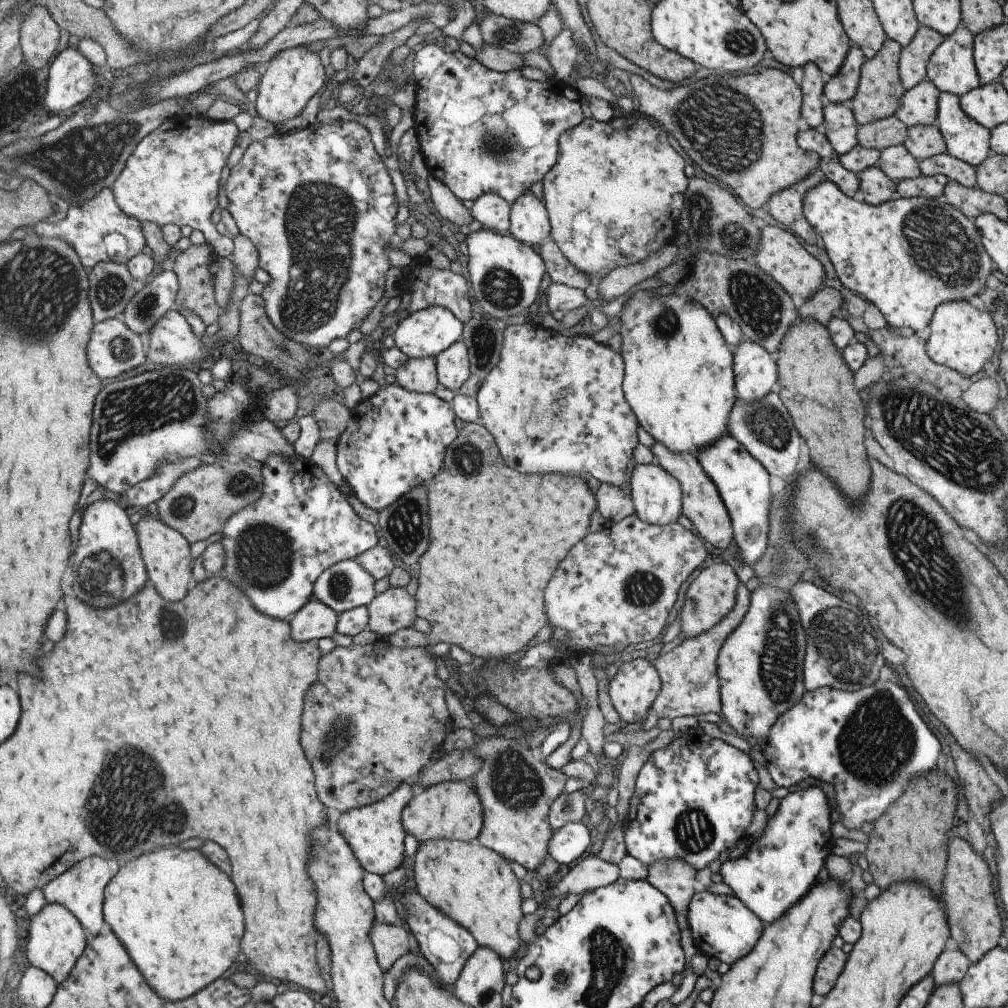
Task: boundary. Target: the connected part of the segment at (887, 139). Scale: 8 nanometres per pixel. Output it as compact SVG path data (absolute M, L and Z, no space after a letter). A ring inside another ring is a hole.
M894 114L856 125L856 141L866 149L882 151L901 145L905 135L906 126Z

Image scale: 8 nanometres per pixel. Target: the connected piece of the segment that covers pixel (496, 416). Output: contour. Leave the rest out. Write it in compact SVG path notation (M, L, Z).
M523 322L522 324L508 324L502 332L502 345L500 348L500 357L487 373L483 382L479 385L476 392L476 403L478 406L479 422L491 433L495 439L495 444L499 448L499 454L503 458L503 462L519 472L559 472L559 474L575 474L584 482L587 476L593 476L595 480L604 482L610 485L619 486L623 482L623 474L627 470L627 466L631 464L631 452L637 446L637 428L638 422L627 404L622 391L622 378L623 378L624 364L619 353L613 352L607 346L601 343L595 343L591 336L574 335L574 336L555 336L550 330L545 330L540 325L533 323Z

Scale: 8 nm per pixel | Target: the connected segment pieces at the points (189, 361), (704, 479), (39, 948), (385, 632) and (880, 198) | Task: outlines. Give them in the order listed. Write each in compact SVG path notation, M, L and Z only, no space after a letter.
M171 309L150 330L148 358L164 366L203 368L207 362L211 364L216 353L205 346L200 337L191 330L185 316Z
M655 440L650 451L655 456L654 462L664 468L679 483L681 491L680 514L686 516L687 520L695 526L696 534L716 548L727 547L732 537L732 526L728 512L723 506L717 488L703 472L697 459L688 452L673 452L664 444Z
M47 903L37 914L30 916L29 923L26 954L31 966L51 973L61 984L86 951L91 939L88 928L83 926L79 917L75 916L70 908L59 903Z
M387 588L387 590L375 595L371 602L365 606L368 612L366 629L377 633L381 638L387 638L400 628L410 627L411 620L417 616L414 613L415 603L414 596L410 596L404 588Z
M876 165L858 172L857 178L858 197L867 204L881 204L900 197L896 191L896 182L885 176L885 173Z

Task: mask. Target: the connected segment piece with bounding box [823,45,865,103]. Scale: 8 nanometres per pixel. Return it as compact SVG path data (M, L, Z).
M850 45L838 73L825 77L824 101L849 102L856 91L860 66L864 61L864 54L856 46Z

